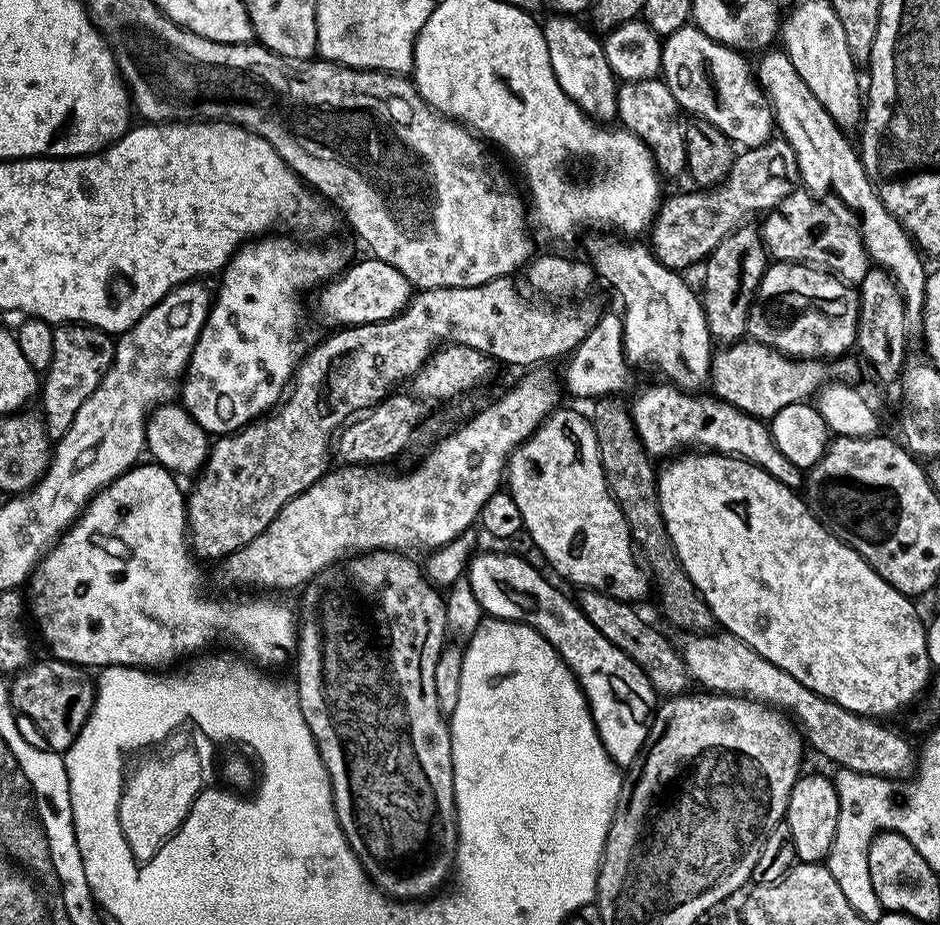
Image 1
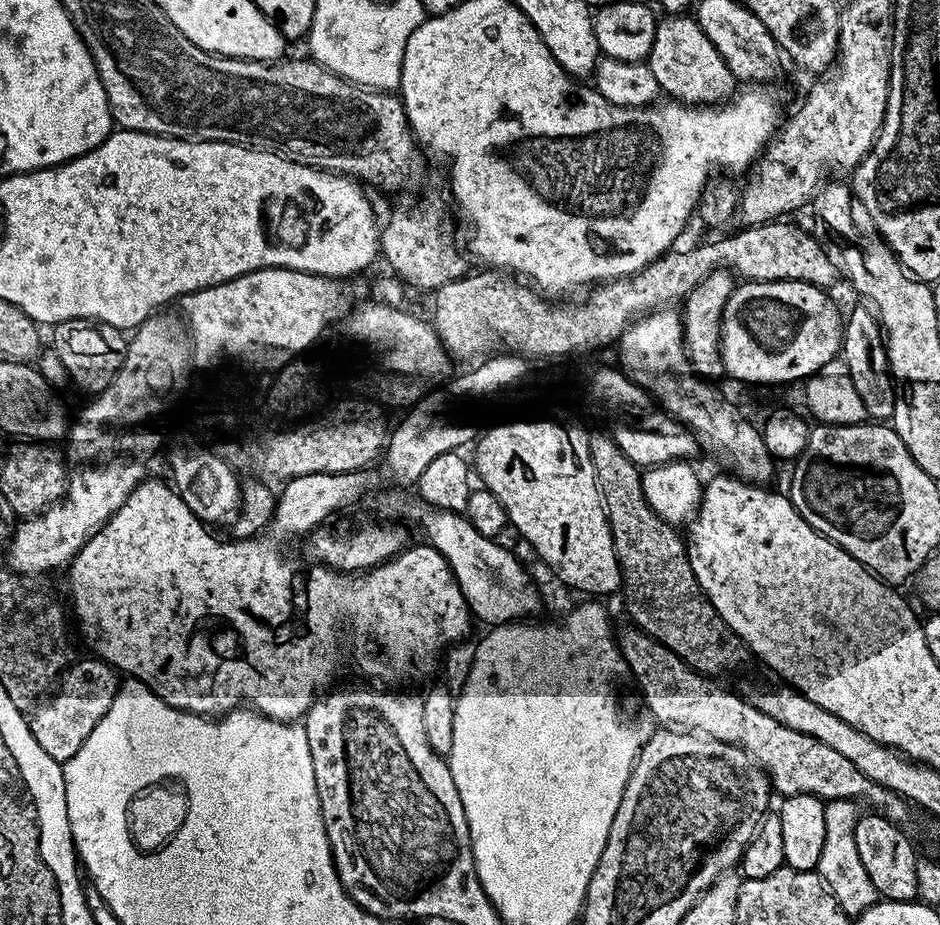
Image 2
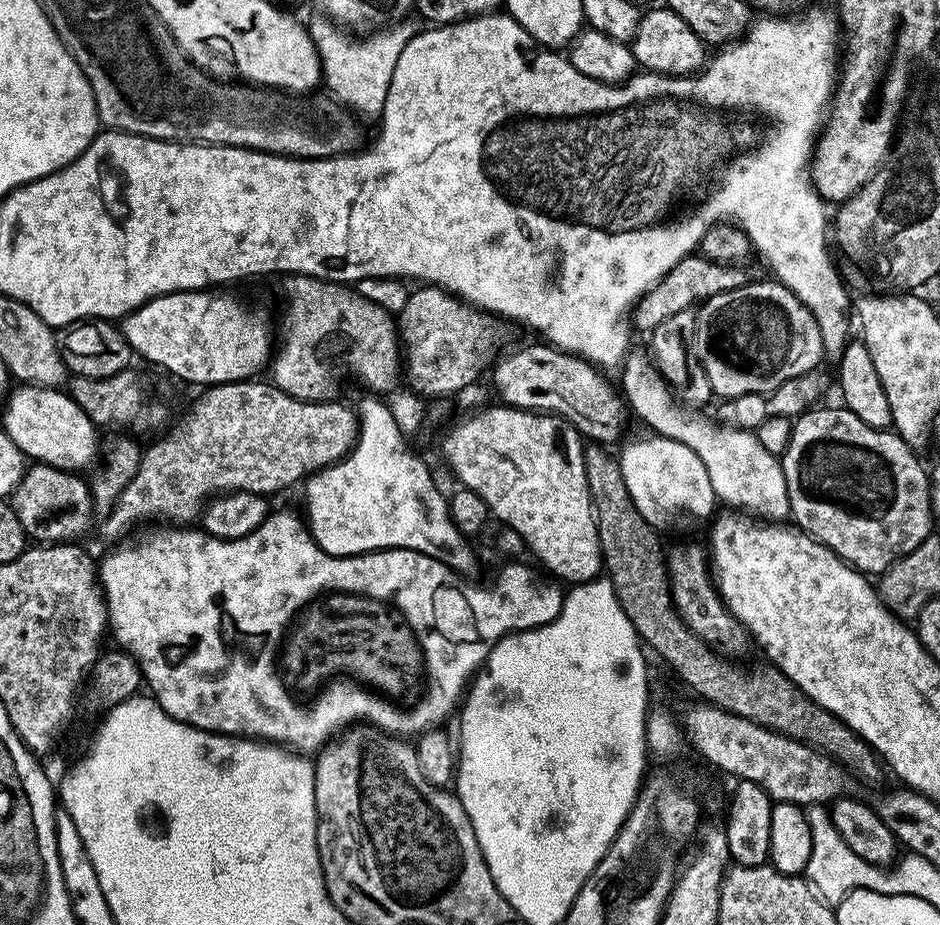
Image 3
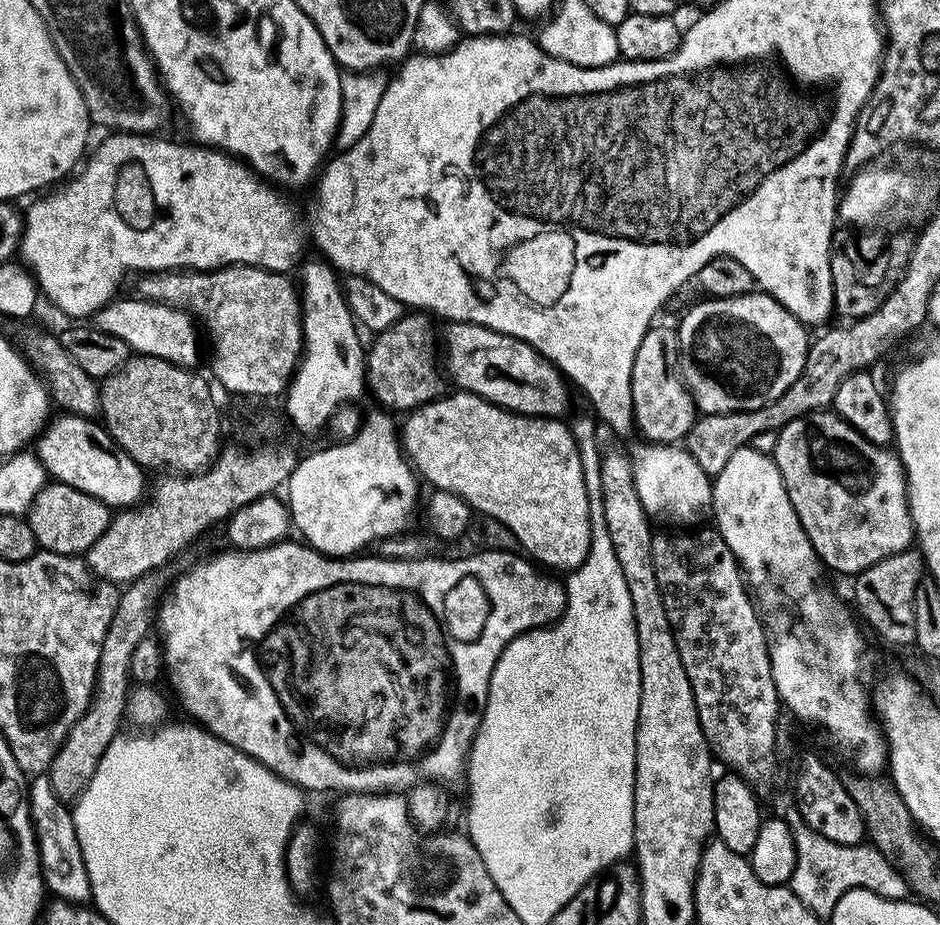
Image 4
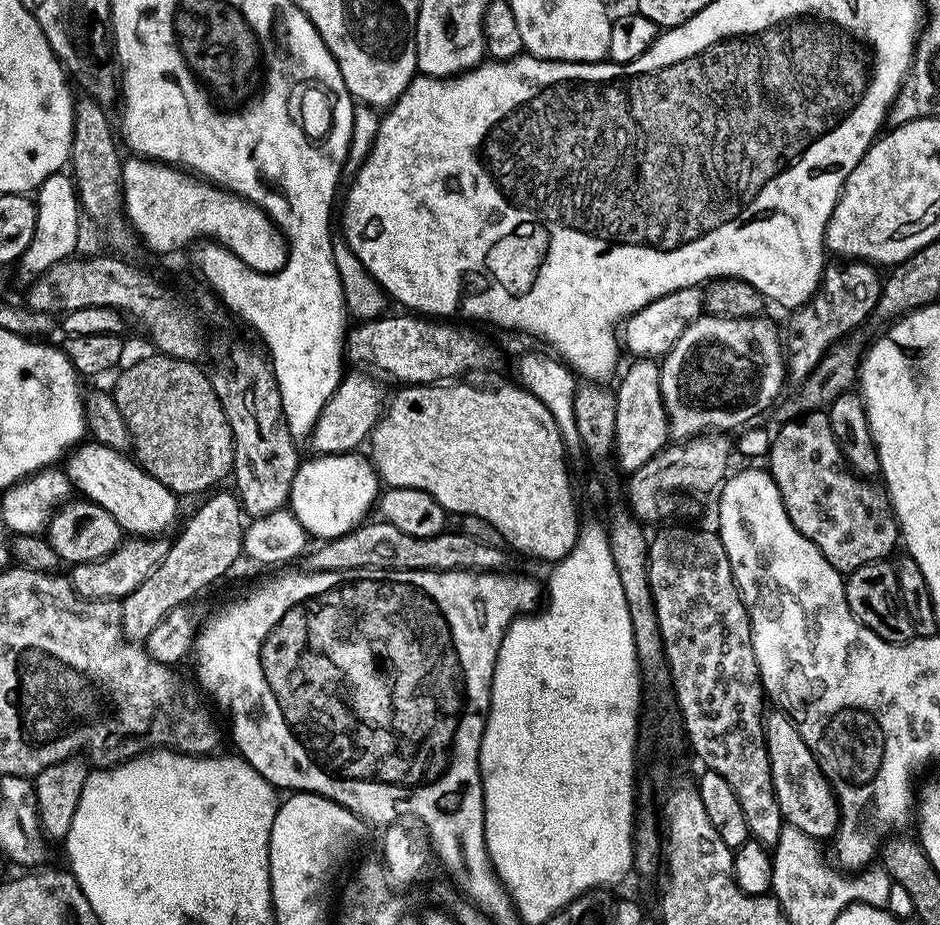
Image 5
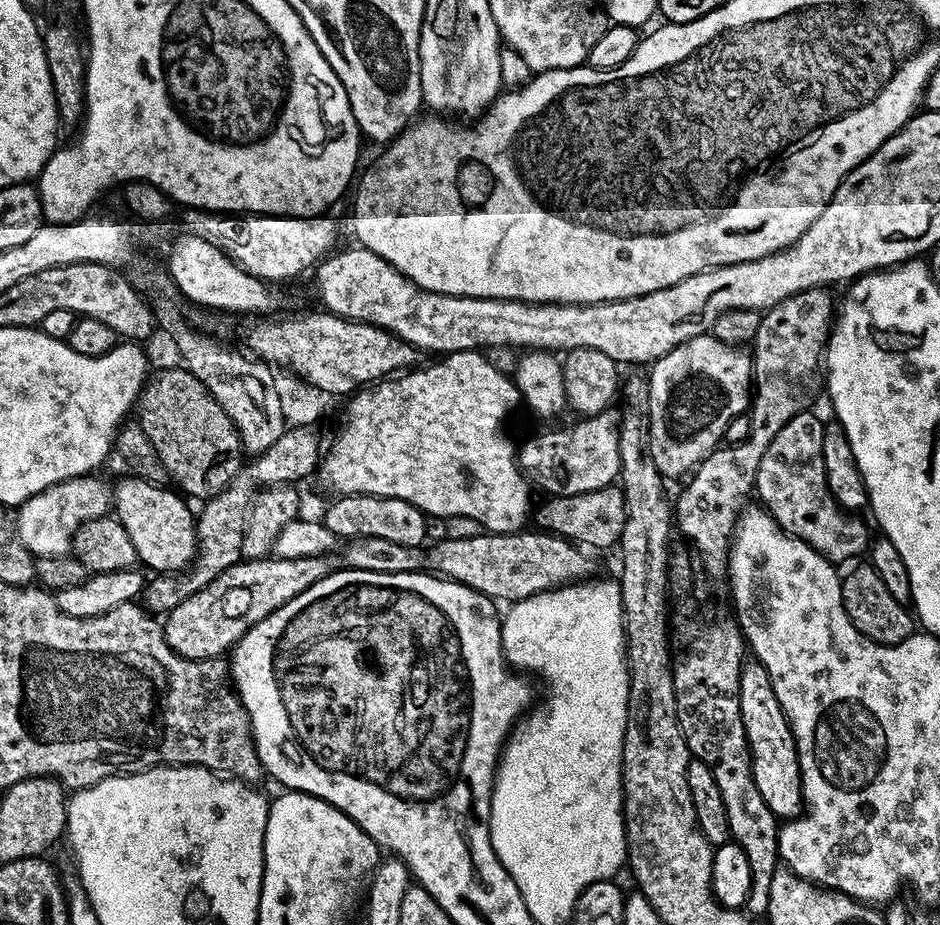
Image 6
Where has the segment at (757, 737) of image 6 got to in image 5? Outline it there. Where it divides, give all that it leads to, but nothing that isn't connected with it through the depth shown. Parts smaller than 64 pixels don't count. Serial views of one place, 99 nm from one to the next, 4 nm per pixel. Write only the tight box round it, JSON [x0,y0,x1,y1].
[764,710,840,842]

